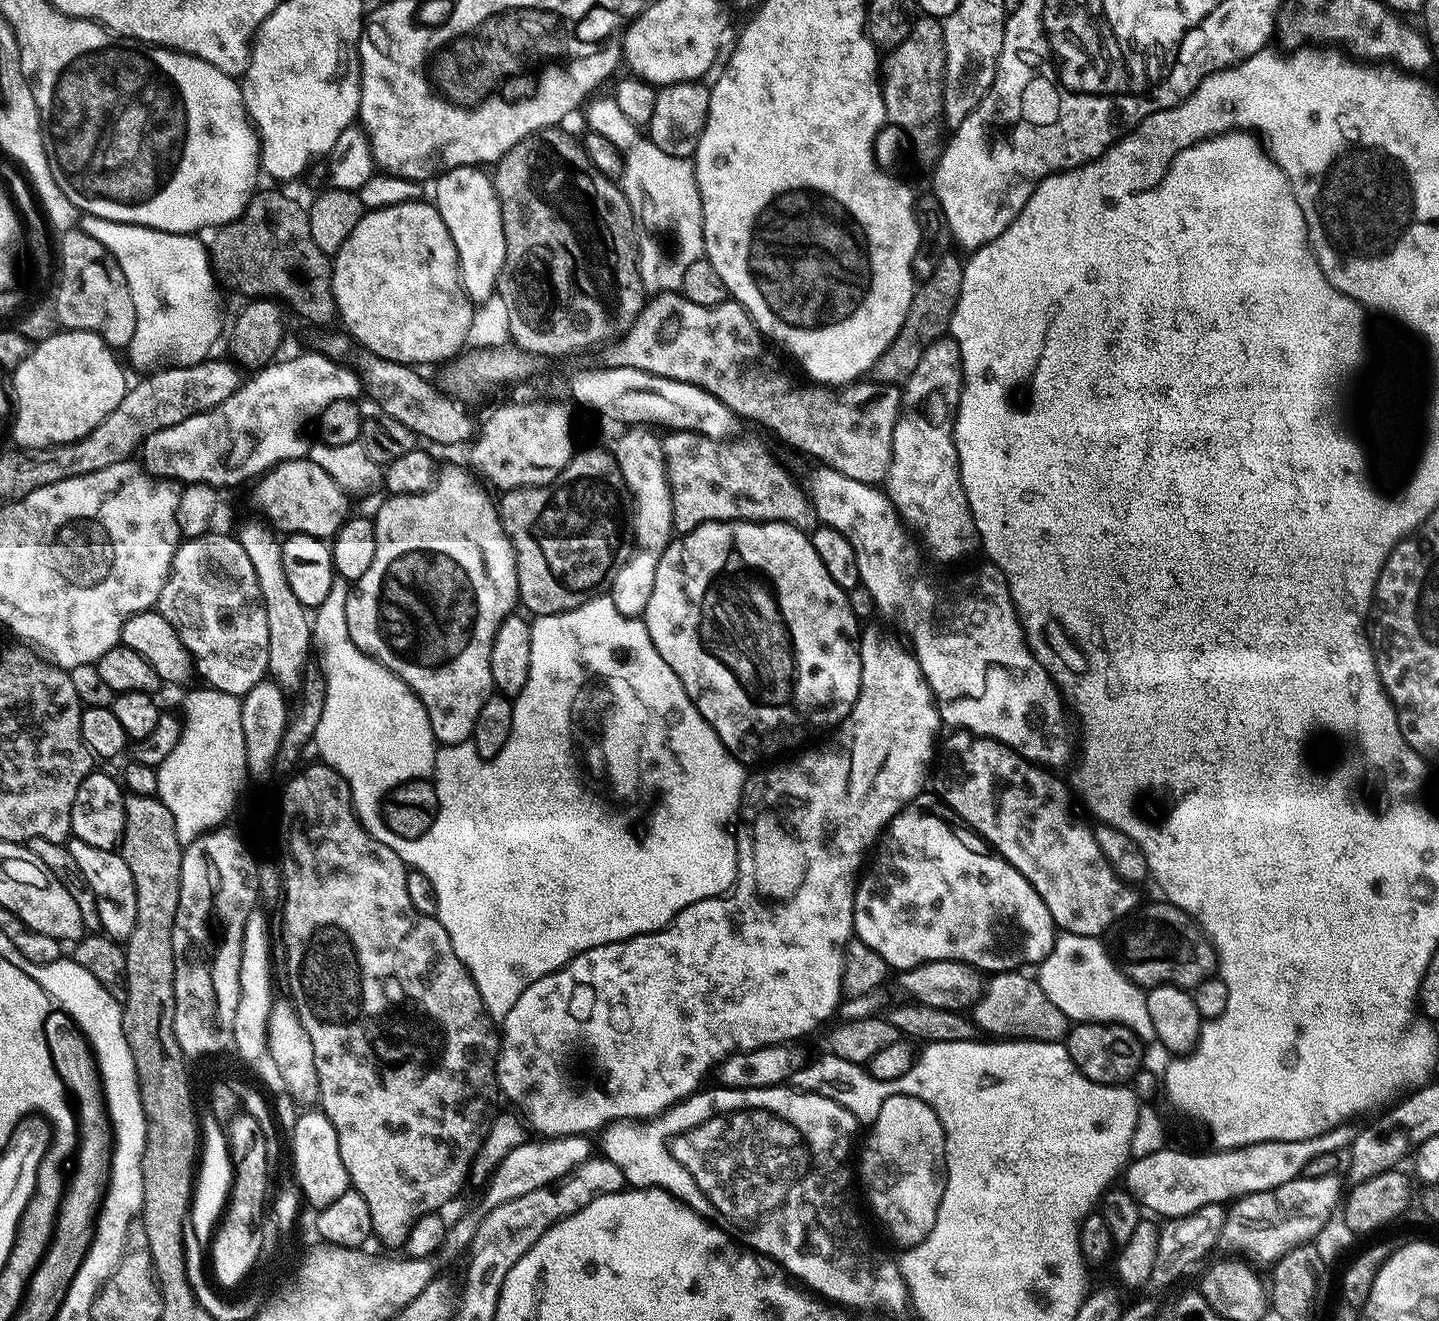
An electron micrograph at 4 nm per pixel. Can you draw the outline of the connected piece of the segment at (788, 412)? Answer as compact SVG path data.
M676 290L653 295L640 311L632 329L615 343L615 348L615 367L646 370L678 382L697 384L702 390L714 394L718 402L730 406L741 421L753 420L770 428L780 439L812 456L813 461L819 462L826 456L828 461L823 467L839 472L846 468L847 477L854 478L854 482L880 486L888 479L888 474L880 477L876 468L844 466L846 462L840 458L840 448L848 444L846 428L850 410L838 404L828 404L822 386L812 386L812 394L810 386L805 386L802 394L784 392L778 378L770 378L768 372L760 370L773 349L766 346L745 308L731 298L714 306L698 306L698 302L690 302Z

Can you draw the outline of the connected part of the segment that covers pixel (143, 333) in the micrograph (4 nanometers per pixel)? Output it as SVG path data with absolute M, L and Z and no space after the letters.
M87 214L81 215L79 231L90 234L114 259L122 270L130 286L130 298L134 298L136 329L134 338L130 338L126 355L132 359L136 368L148 368L159 365L163 356L172 352L171 360L175 365L202 364L213 355L212 347L220 336L220 314L211 300L214 269L209 249L196 234L187 232L163 232L153 228L144 228L140 224L119 224L106 218Z

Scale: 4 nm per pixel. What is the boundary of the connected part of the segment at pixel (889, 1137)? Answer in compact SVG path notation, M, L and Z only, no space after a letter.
M906 1094L888 1096L867 1129L864 1149L858 1152L858 1180L864 1183L868 1204L872 1212L884 1223L884 1228L900 1243L901 1249L912 1248L934 1230L938 1218L938 1206L942 1206L942 1194L946 1190L946 1142L944 1127L929 1104Z

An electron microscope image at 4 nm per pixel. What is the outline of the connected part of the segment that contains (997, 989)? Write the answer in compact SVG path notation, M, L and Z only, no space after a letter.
M1020 970L995 973L970 1008L972 1023L981 1033L989 1032L992 1038L1063 1041L1068 1035L1069 1018L1046 998L1036 978L1024 974Z

